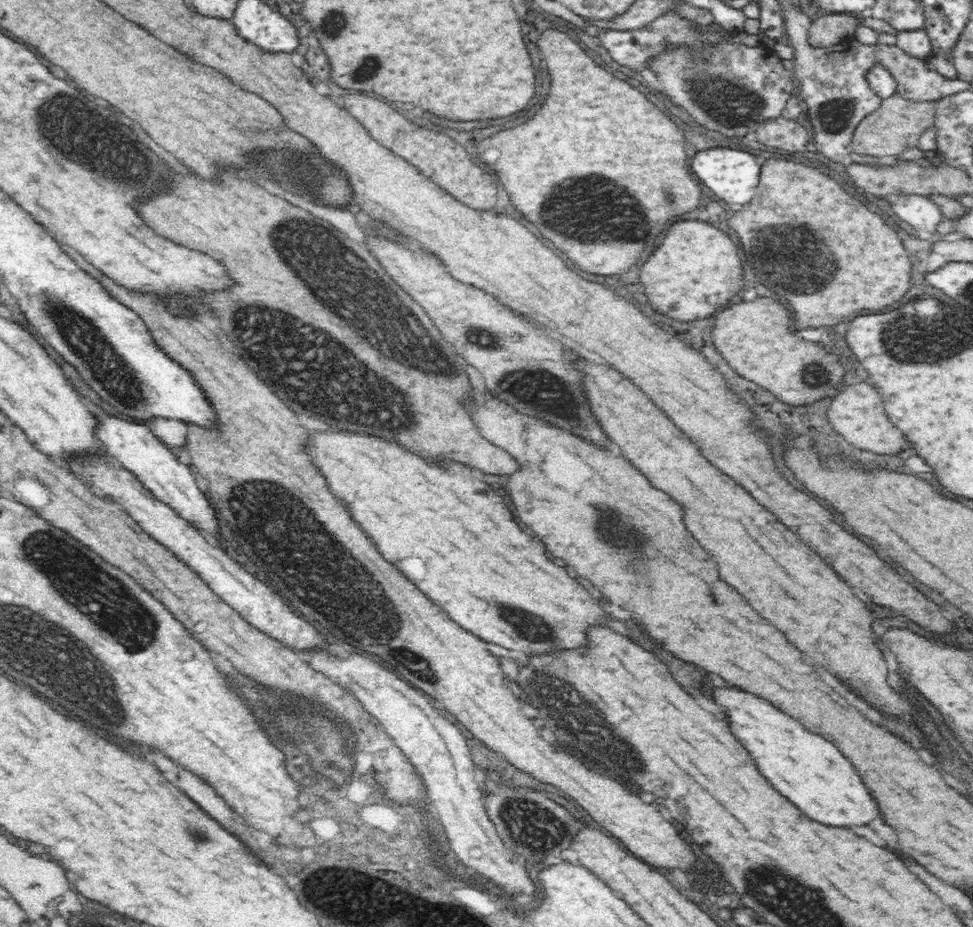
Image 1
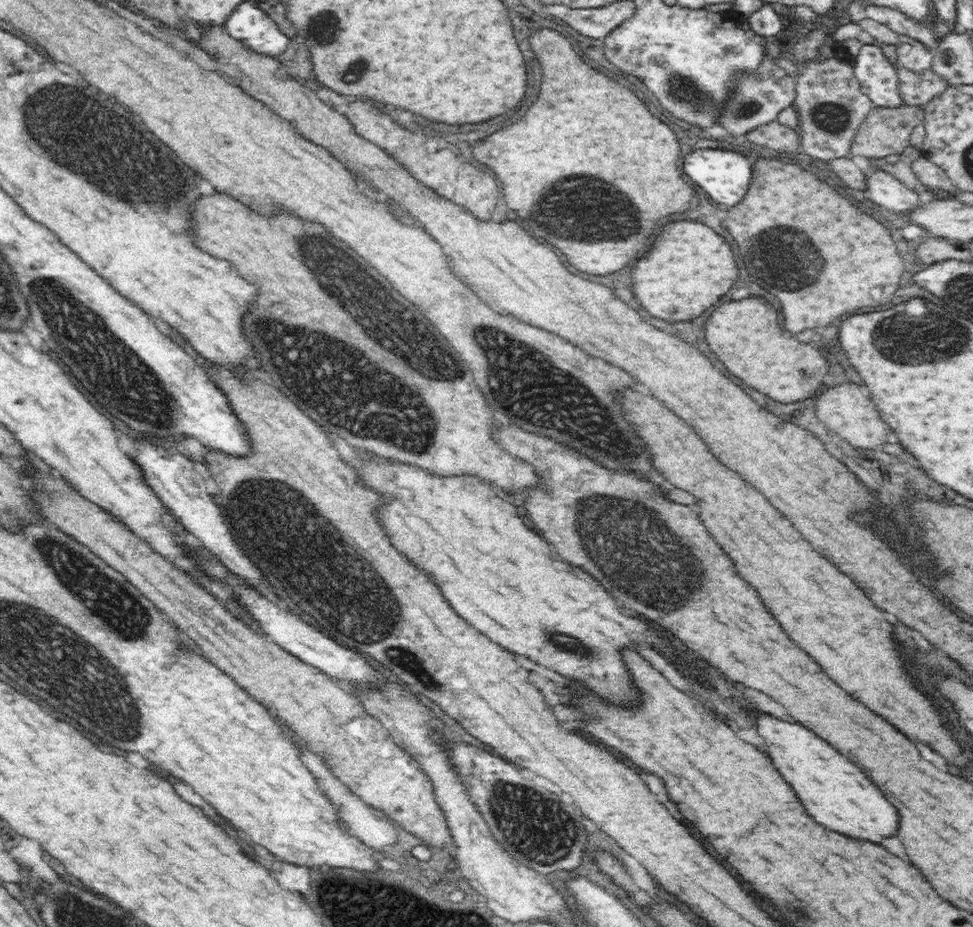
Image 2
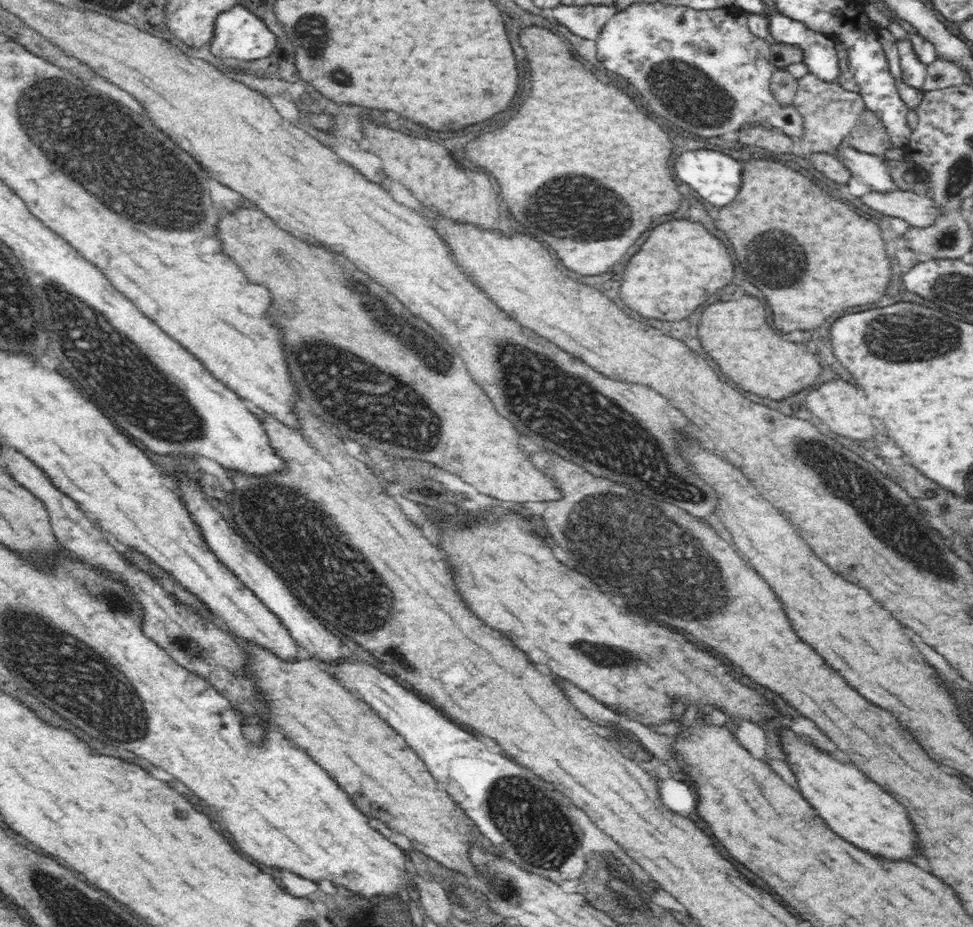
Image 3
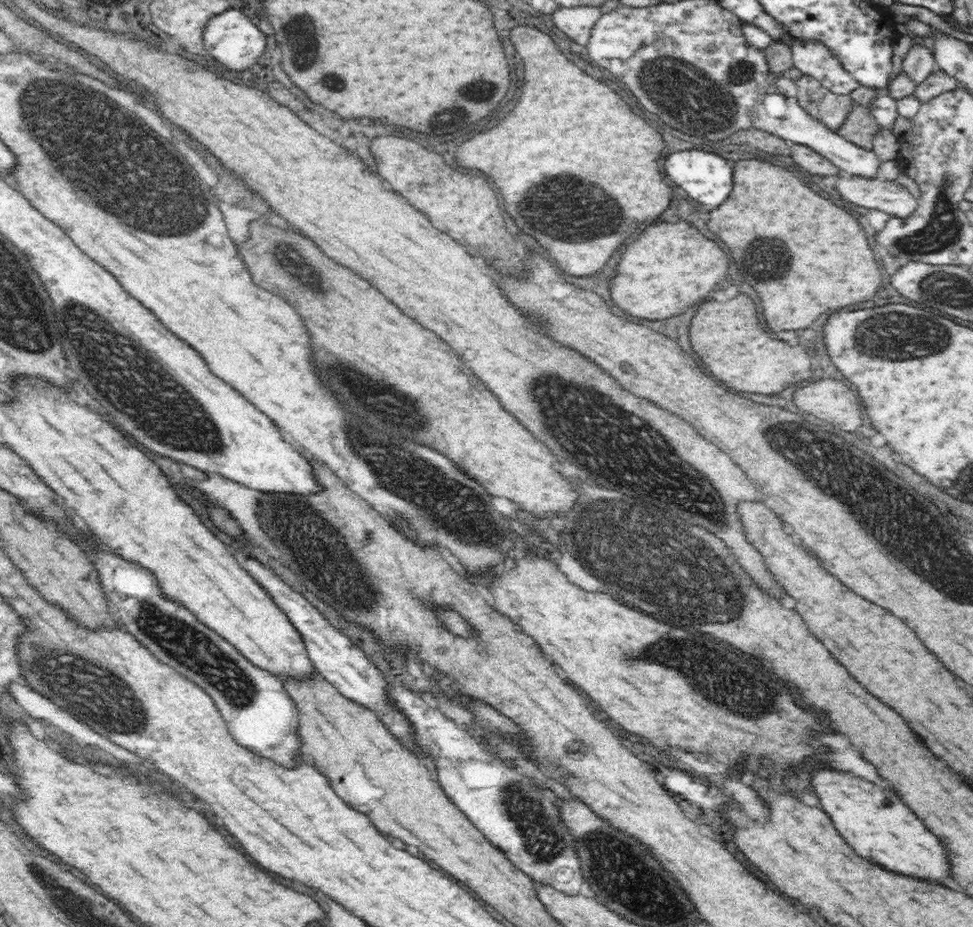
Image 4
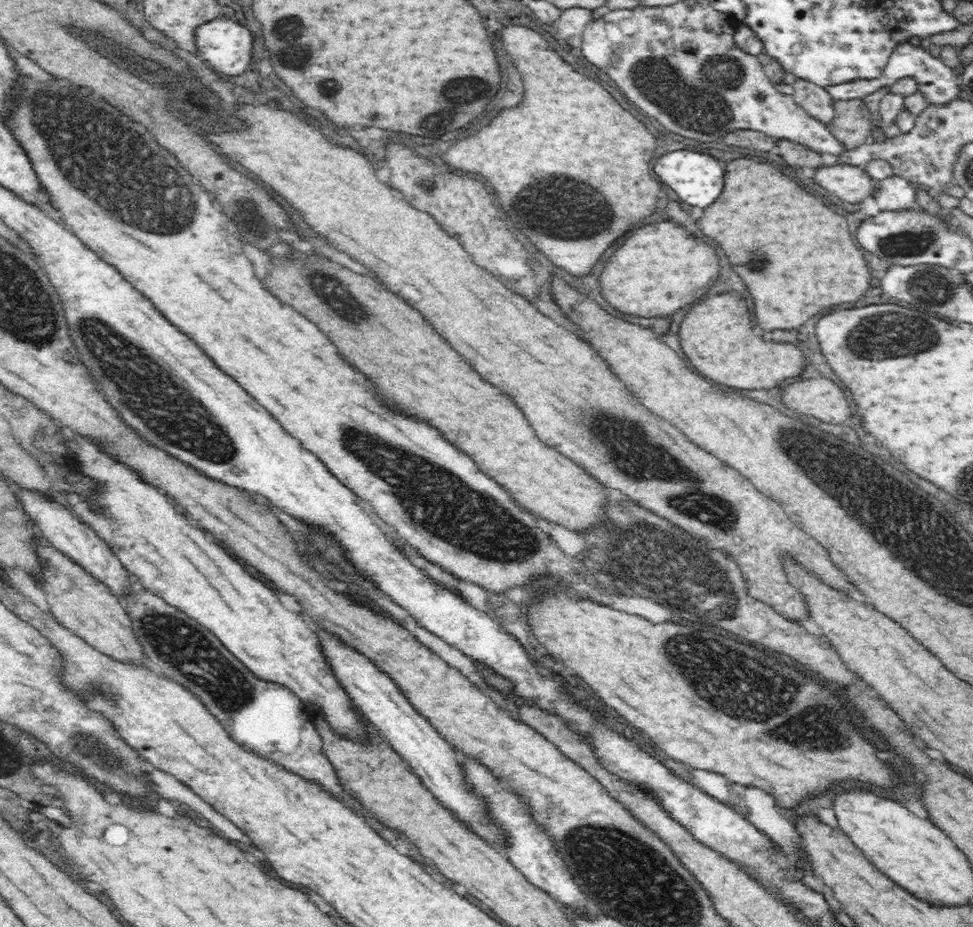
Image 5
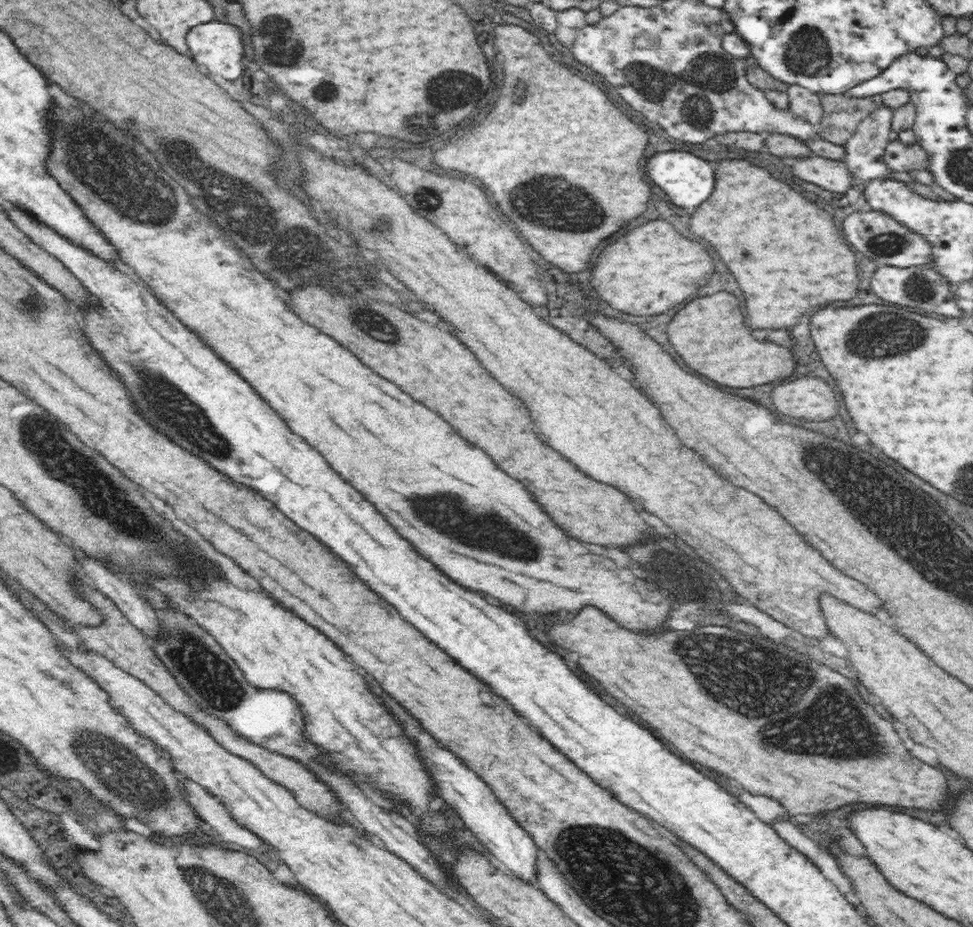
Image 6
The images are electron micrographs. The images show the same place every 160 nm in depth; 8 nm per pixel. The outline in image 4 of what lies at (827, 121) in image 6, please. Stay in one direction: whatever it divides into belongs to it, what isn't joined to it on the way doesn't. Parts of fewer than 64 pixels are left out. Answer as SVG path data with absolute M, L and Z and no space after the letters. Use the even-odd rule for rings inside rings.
M857 105L848 120L838 128L839 135L852 144L873 150L874 138L881 132L879 125L872 118L873 110Z

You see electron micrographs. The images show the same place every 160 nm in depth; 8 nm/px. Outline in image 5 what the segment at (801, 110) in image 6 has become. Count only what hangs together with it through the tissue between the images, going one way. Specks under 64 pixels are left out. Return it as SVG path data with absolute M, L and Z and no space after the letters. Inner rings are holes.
M797 78L791 85L795 104L819 121L827 125L832 123L836 117L836 101L824 87L804 78Z

